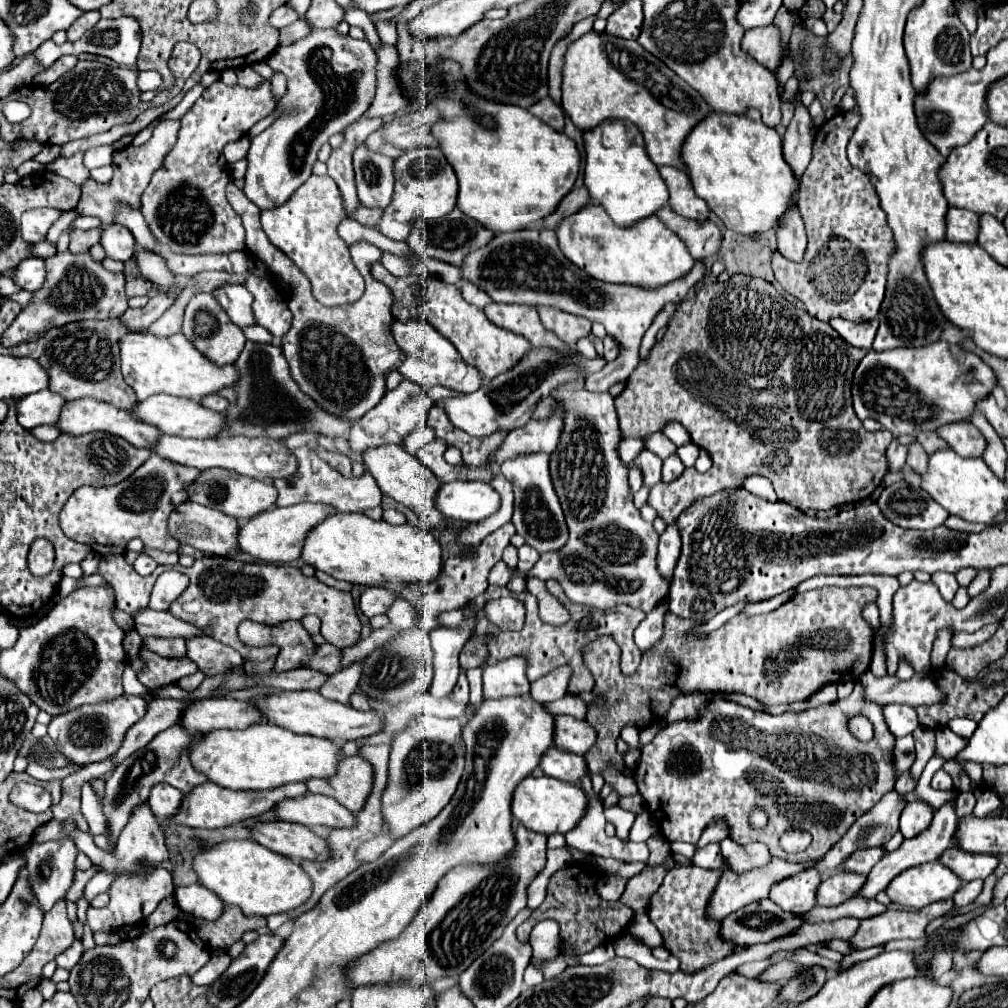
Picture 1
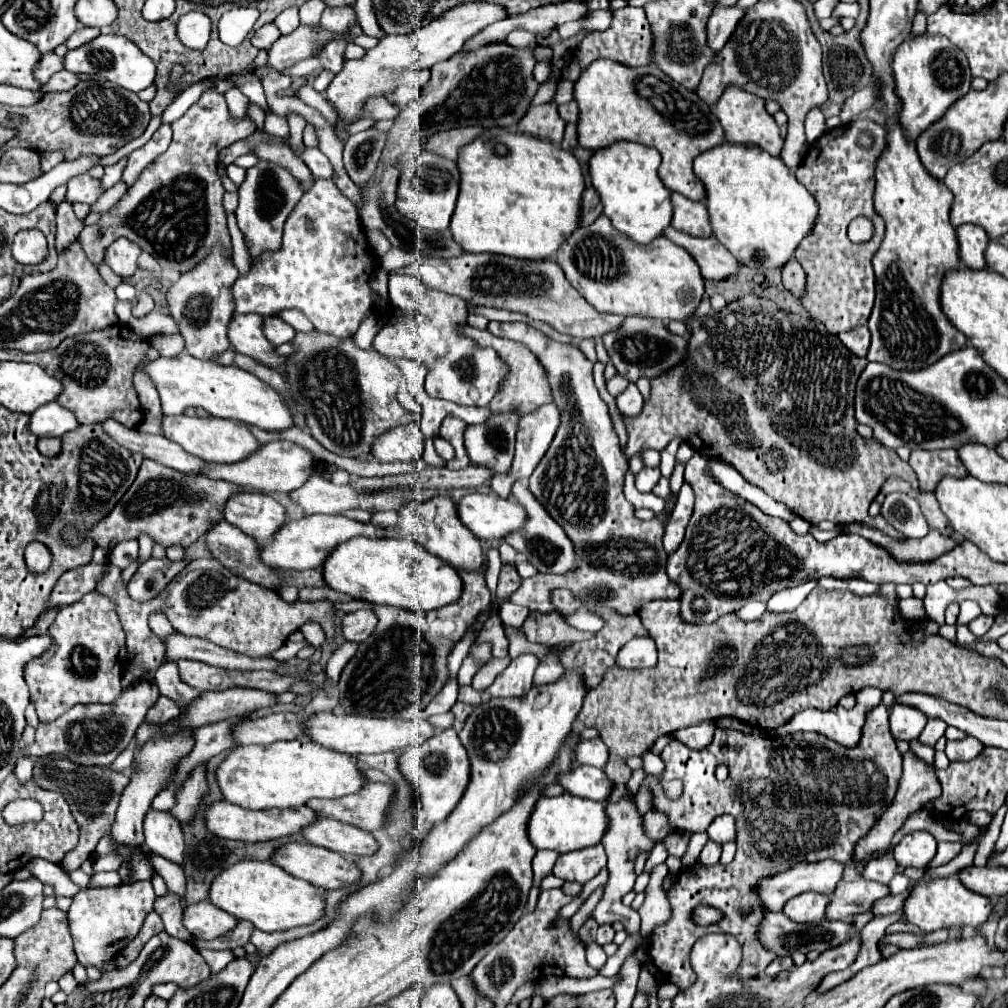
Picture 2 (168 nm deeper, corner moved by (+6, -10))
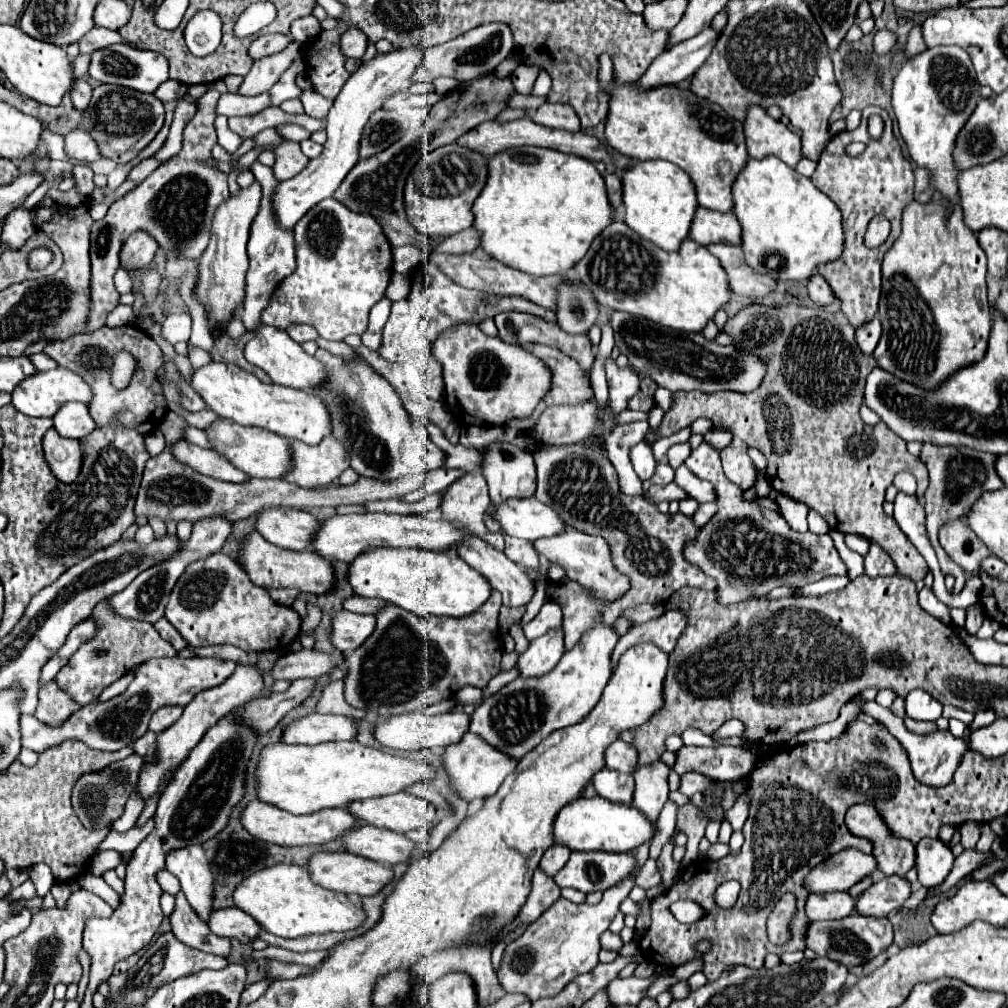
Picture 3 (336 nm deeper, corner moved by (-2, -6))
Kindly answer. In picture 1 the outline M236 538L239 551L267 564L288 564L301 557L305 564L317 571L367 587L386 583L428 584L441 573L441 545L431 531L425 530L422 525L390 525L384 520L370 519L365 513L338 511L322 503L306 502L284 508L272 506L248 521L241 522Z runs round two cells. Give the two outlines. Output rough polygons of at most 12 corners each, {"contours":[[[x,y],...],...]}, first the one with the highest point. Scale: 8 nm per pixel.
{"contours":[[[272,506],[239,524],[238,550],[267,564],[301,557],[334,508]],[[335,510],[304,538],[317,571],[367,587],[428,584],[422,525]]]}

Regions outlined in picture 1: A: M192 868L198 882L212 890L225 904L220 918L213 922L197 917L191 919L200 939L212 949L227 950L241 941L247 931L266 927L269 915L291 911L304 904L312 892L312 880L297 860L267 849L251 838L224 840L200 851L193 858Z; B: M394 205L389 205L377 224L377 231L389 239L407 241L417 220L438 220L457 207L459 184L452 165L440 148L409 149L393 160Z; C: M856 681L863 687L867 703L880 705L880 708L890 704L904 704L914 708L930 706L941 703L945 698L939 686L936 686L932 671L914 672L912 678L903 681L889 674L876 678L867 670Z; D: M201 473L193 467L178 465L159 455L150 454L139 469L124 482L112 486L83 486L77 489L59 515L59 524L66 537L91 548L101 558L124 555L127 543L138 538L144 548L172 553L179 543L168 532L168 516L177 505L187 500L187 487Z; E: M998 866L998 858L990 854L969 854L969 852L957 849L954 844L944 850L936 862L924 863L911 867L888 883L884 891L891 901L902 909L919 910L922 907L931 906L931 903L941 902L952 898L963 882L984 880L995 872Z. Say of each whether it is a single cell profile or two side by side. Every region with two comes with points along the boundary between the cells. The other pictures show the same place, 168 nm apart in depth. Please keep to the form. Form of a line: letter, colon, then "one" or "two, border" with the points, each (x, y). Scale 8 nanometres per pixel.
A: two, border (225, 905), (235, 905), (246, 915), (263, 915), (266, 917)
B: one
C: one
D: one
E: two, border (939, 859), (951, 870), (963, 881)

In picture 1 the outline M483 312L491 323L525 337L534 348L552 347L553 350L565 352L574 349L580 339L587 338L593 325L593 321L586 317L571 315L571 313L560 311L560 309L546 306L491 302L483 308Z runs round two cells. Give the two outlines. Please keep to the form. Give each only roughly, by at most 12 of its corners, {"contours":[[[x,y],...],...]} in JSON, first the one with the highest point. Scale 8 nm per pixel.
{"contours":[[[491,302],[483,308],[494,325],[525,337],[532,347],[569,352],[535,305]],[[537,306],[543,327],[574,349],[593,321]]]}

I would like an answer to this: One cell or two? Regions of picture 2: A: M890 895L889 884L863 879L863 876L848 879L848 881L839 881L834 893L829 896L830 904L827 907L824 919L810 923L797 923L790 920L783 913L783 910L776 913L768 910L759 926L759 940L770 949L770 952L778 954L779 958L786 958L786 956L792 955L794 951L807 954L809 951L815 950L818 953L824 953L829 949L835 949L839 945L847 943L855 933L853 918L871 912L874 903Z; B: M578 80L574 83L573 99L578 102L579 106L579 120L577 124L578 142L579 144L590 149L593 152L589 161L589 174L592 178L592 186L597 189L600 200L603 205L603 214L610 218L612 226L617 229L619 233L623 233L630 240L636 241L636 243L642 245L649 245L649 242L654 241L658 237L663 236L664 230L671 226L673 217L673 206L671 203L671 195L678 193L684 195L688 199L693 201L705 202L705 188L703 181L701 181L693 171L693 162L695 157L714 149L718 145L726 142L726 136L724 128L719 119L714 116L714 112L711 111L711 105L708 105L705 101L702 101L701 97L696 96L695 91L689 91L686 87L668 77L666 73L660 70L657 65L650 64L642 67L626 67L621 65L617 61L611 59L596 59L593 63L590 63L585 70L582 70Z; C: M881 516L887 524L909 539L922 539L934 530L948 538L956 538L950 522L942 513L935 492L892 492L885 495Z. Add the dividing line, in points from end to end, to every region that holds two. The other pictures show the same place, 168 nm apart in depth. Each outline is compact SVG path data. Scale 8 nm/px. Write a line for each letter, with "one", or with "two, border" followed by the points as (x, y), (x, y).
A: two, border (824, 918), (838, 919), (852, 922)
B: two, border (593, 152), (619, 140), (640, 142), (655, 148), (660, 156), (659, 179), (672, 191)
C: two, border (914, 493), (913, 495), (930, 530)

